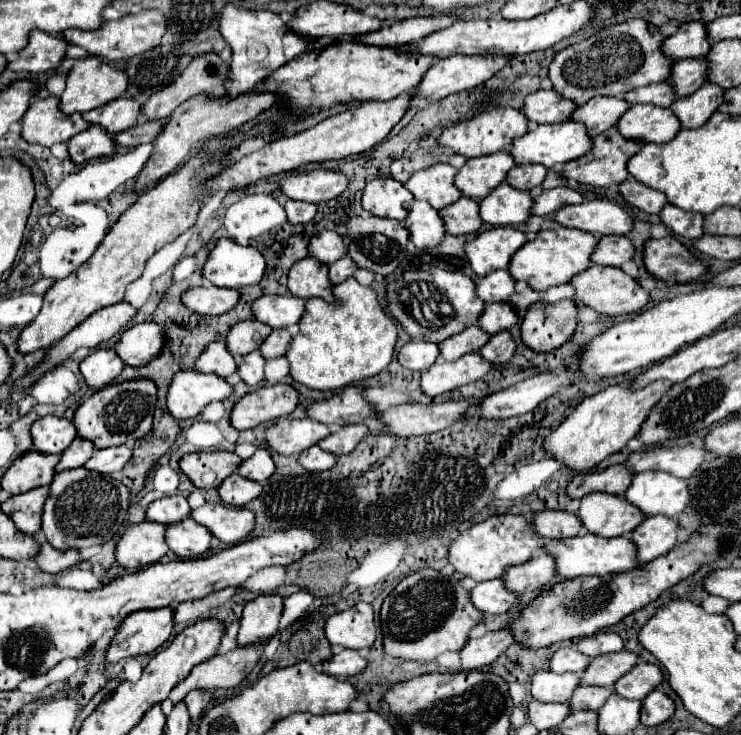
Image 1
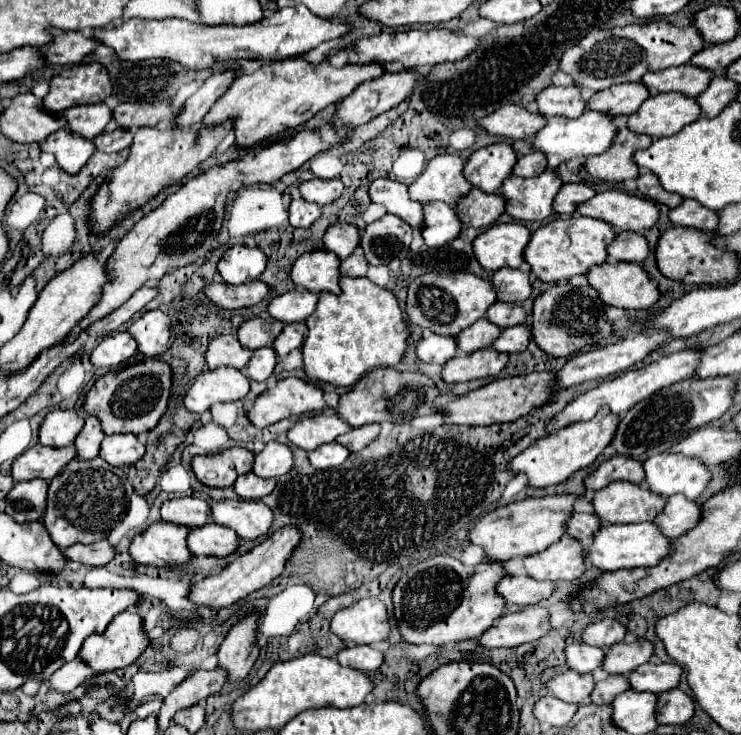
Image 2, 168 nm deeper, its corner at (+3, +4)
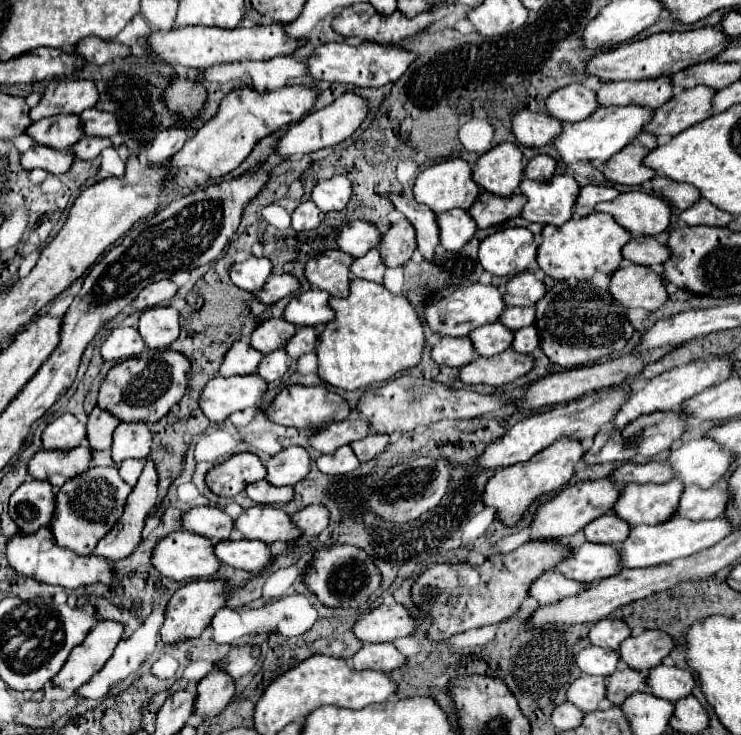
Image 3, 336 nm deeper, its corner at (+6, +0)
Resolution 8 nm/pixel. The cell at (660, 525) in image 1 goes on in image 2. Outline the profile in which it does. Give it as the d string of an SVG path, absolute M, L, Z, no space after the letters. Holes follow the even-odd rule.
M675 494L667 500L663 512L653 522L659 528L659 532L663 532L663 536L675 540L687 530L691 530L697 524L699 516L701 508L695 502L683 498L681 494Z

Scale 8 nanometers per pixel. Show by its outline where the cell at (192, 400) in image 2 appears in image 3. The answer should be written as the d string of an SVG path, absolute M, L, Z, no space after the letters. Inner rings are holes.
M248 374L248 376L232 376L212 378L200 398L202 412L212 422L224 422L232 412L256 408L262 400L268 384L262 380L260 374Z

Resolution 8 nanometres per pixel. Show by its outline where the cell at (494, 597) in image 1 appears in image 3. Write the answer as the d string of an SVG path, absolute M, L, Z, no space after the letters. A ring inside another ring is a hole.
M550 570L546 574L542 574L532 586L530 586L530 596L538 600L538 604L554 604L562 598L568 598L568 596L576 596L576 592L584 592L584 586L582 582L576 582L576 580L570 580L566 576L562 576L560 572L556 570Z

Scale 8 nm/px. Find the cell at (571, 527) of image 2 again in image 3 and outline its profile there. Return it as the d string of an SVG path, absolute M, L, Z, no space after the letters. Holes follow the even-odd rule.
M604 514L584 528L586 540L598 544L620 544L624 538L628 538L628 532L630 524L614 514Z

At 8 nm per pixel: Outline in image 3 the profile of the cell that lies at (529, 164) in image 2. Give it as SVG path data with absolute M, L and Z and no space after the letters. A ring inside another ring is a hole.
M548 154L534 156L526 166L526 178L530 180L550 180L556 172L556 160Z

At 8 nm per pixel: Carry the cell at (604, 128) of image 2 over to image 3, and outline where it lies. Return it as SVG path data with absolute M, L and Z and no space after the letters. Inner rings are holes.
M638 104L598 108L590 118L586 118L582 122L574 122L574 124L564 122L564 130L554 140L554 146L566 164L580 162L580 160L606 162L608 158L618 154L622 148L626 148L638 134L642 134L644 128L648 126L648 122L652 120L652 116L654 116L654 110L638 106Z

